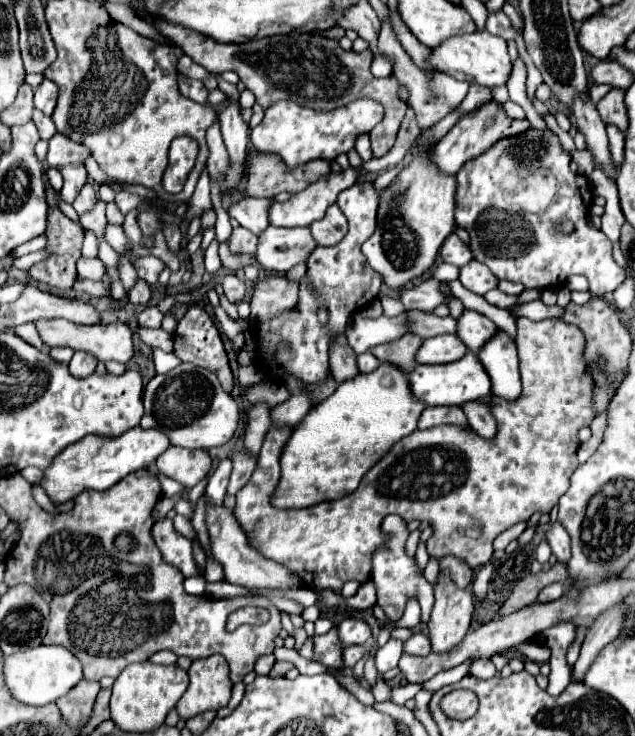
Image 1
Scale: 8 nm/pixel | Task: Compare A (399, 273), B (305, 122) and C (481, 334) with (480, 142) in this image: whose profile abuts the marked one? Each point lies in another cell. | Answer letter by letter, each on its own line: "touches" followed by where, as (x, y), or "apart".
A: touches (434, 166)
B: apart
C: apart

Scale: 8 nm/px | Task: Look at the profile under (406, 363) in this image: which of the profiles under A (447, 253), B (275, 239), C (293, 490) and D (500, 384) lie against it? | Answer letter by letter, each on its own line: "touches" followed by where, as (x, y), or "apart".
A: apart
B: apart
C: touches (394, 367)
D: apart

